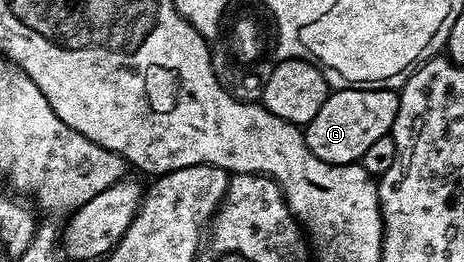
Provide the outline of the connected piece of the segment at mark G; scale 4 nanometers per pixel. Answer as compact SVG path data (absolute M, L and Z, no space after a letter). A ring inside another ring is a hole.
M355 86L352 88L340 88L331 91L326 97L324 106L312 118L312 122L305 125L306 144L320 158L329 164L352 164L361 161L364 150L376 142L376 138L387 135L394 127L394 118L398 114L398 92L389 88L377 86Z

